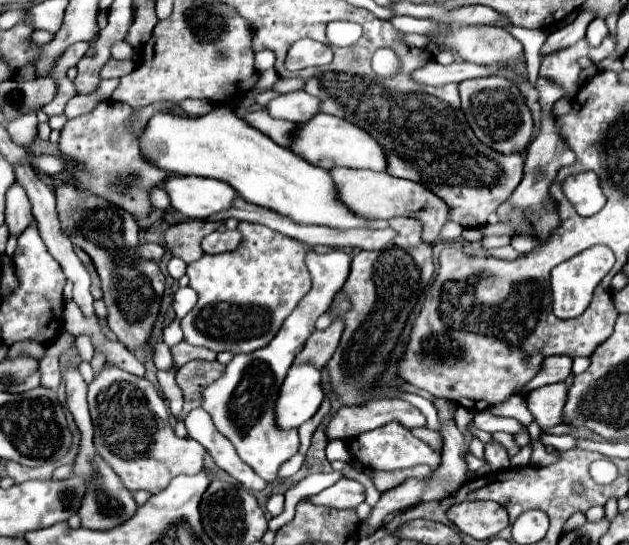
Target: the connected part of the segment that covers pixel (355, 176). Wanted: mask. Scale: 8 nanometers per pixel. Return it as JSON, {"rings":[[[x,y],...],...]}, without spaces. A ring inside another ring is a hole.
{"rings":[[[334,168],[330,170],[330,176],[338,186],[338,198],[342,198],[342,204],[348,210],[354,210],[354,214],[362,218],[376,218],[376,220],[378,218],[390,220],[398,216],[418,218],[422,222],[422,240],[426,244],[434,244],[438,240],[438,232],[448,218],[448,206],[418,182],[394,178],[386,172],[350,170],[350,168]]]}

